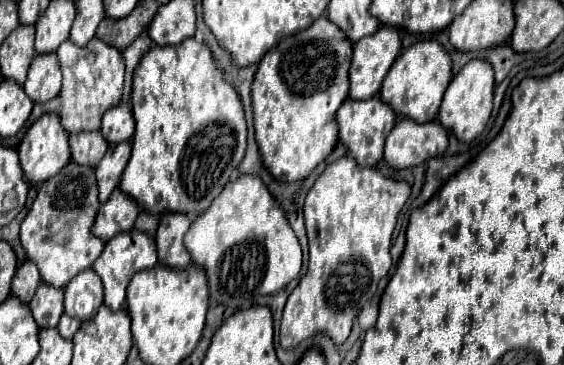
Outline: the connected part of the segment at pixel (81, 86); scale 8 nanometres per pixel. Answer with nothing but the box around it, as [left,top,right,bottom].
[55,39,125,133]

